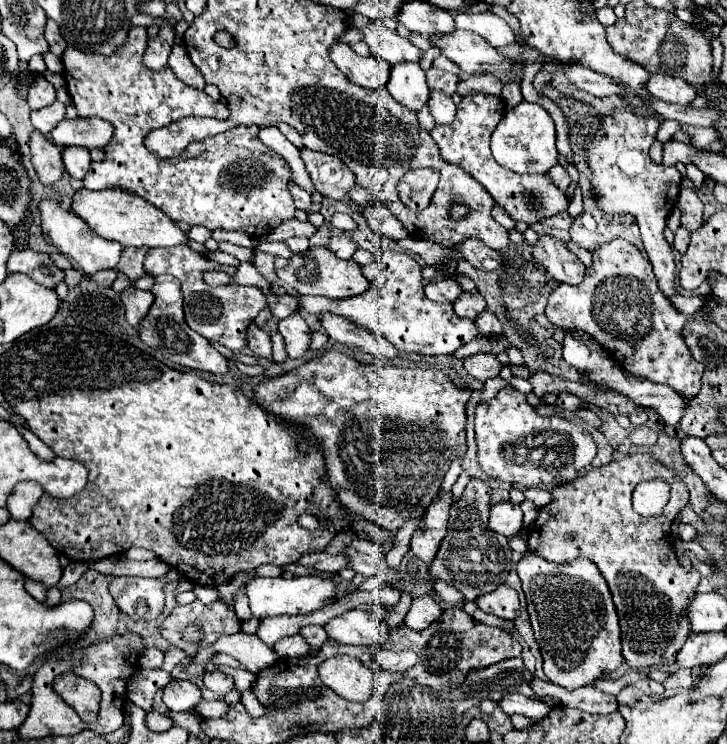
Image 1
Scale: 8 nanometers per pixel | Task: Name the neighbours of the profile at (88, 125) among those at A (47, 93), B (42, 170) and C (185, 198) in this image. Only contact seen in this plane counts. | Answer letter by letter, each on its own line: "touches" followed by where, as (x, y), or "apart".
A: apart
B: touches (52, 141)
C: touches (103, 119)

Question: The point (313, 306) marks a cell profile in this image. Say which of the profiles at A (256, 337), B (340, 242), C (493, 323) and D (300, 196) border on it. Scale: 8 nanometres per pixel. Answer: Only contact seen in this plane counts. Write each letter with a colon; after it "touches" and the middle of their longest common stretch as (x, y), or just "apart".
A: apart
B: apart
C: touches (476, 328)
D: apart

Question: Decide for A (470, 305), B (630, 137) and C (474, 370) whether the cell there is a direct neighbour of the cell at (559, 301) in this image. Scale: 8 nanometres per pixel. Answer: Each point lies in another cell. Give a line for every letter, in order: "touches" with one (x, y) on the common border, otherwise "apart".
A: apart
B: touches (655, 276)
C: apart

